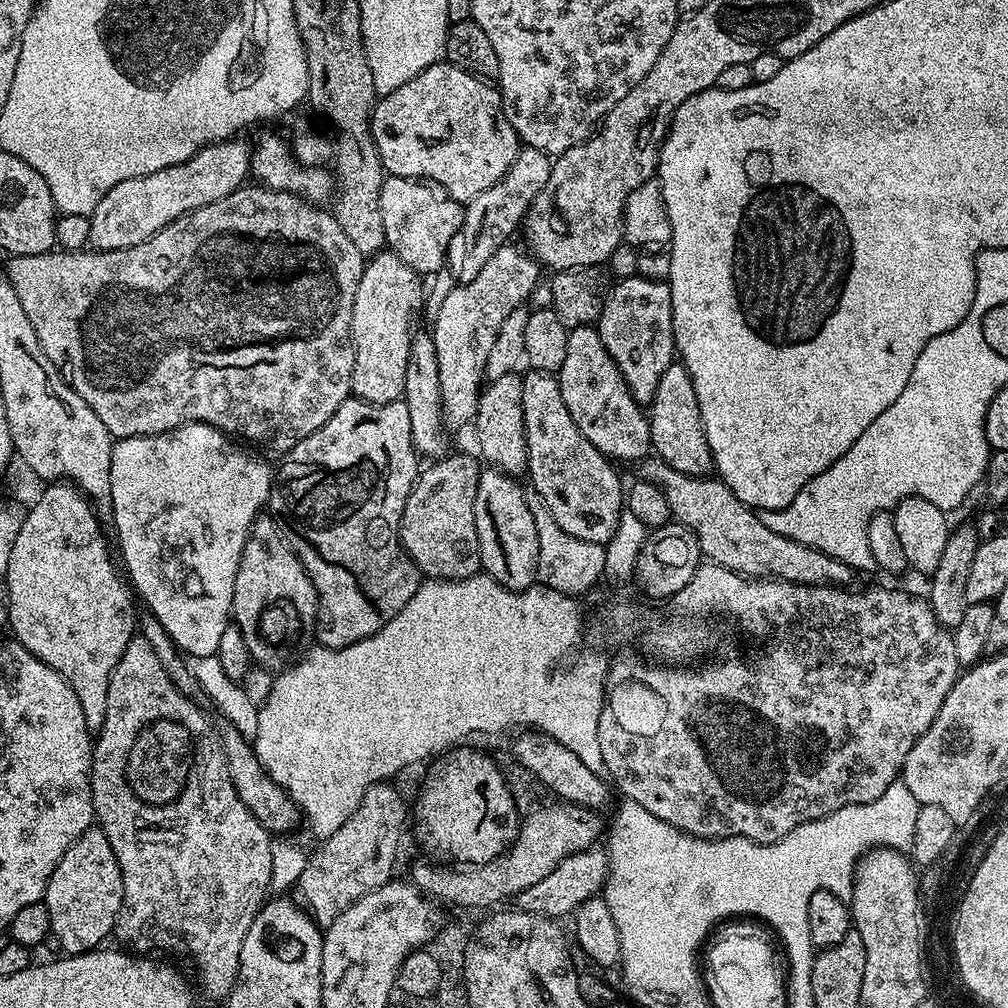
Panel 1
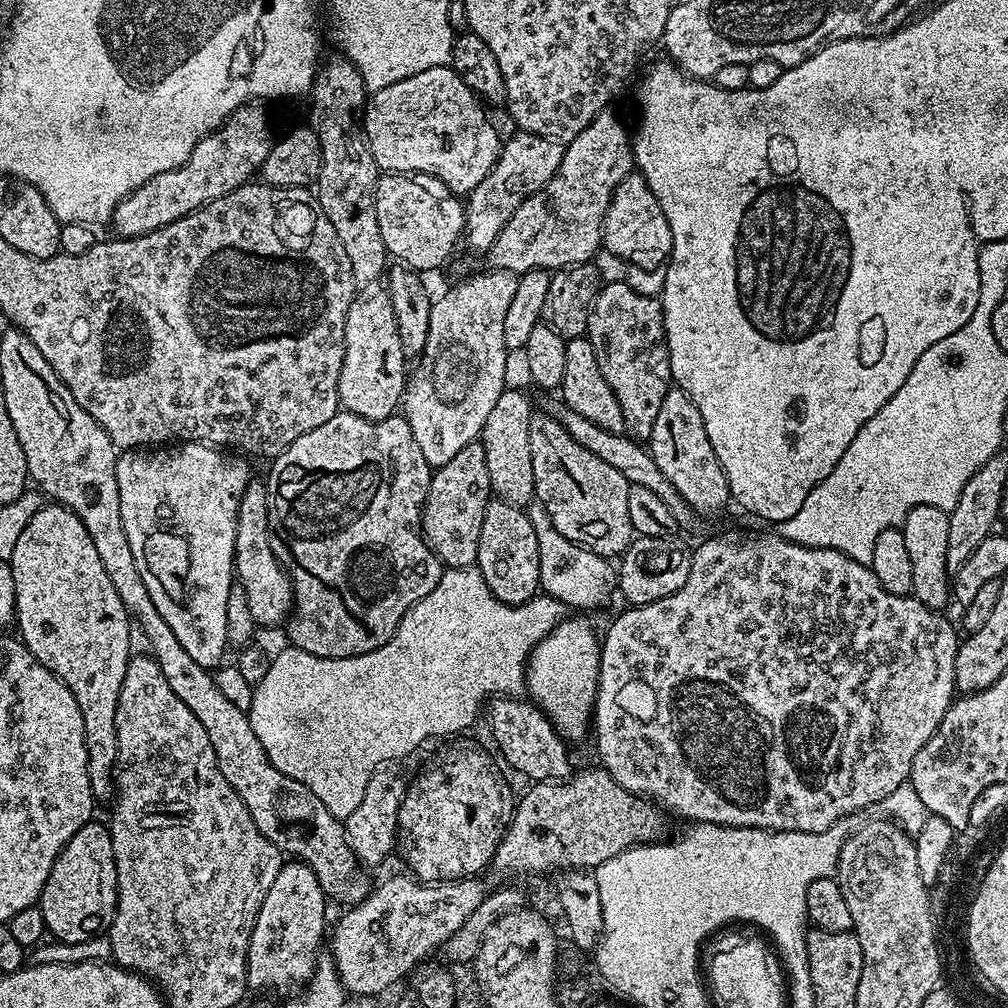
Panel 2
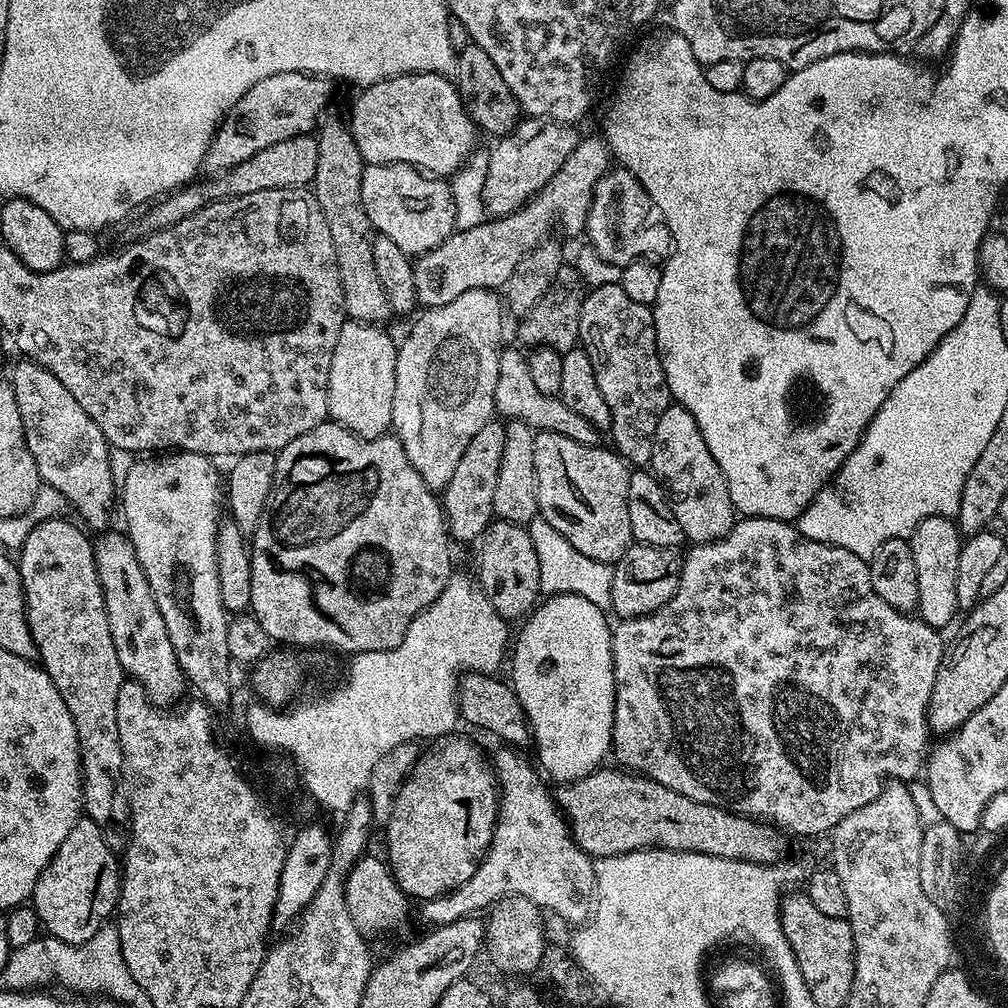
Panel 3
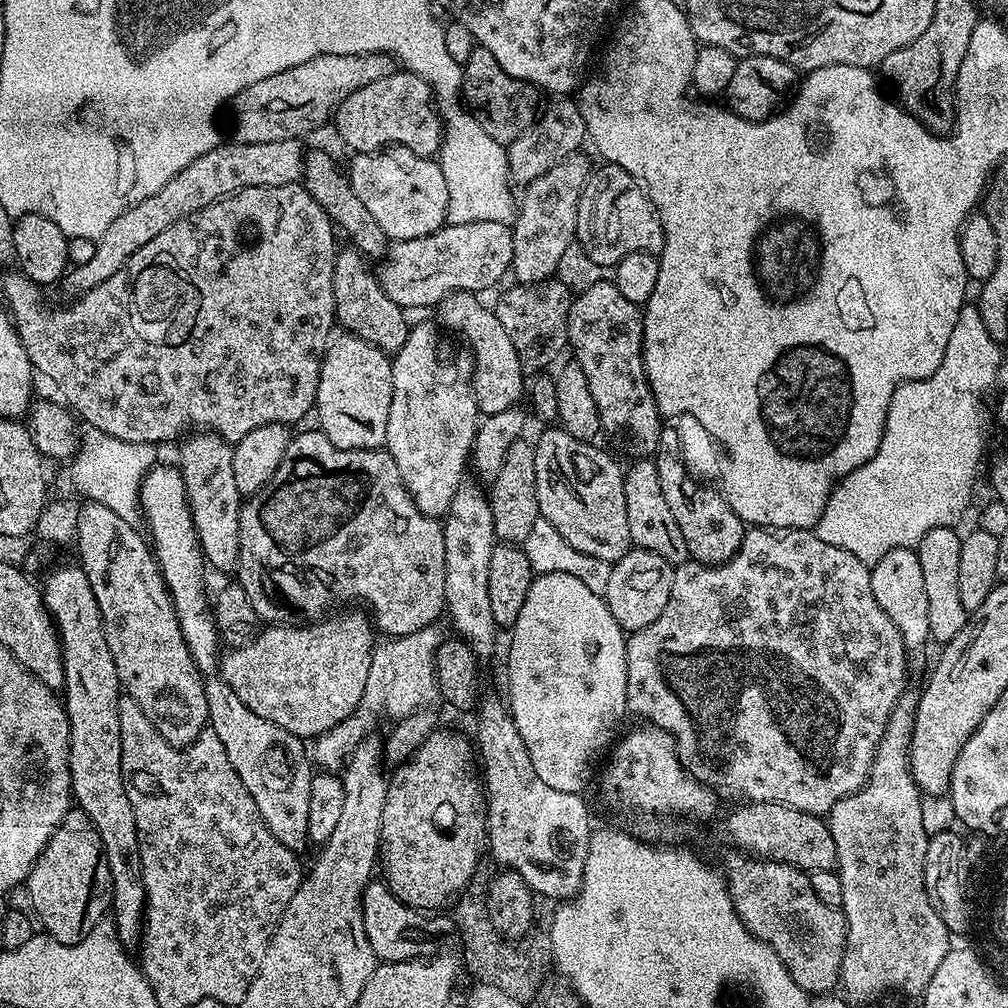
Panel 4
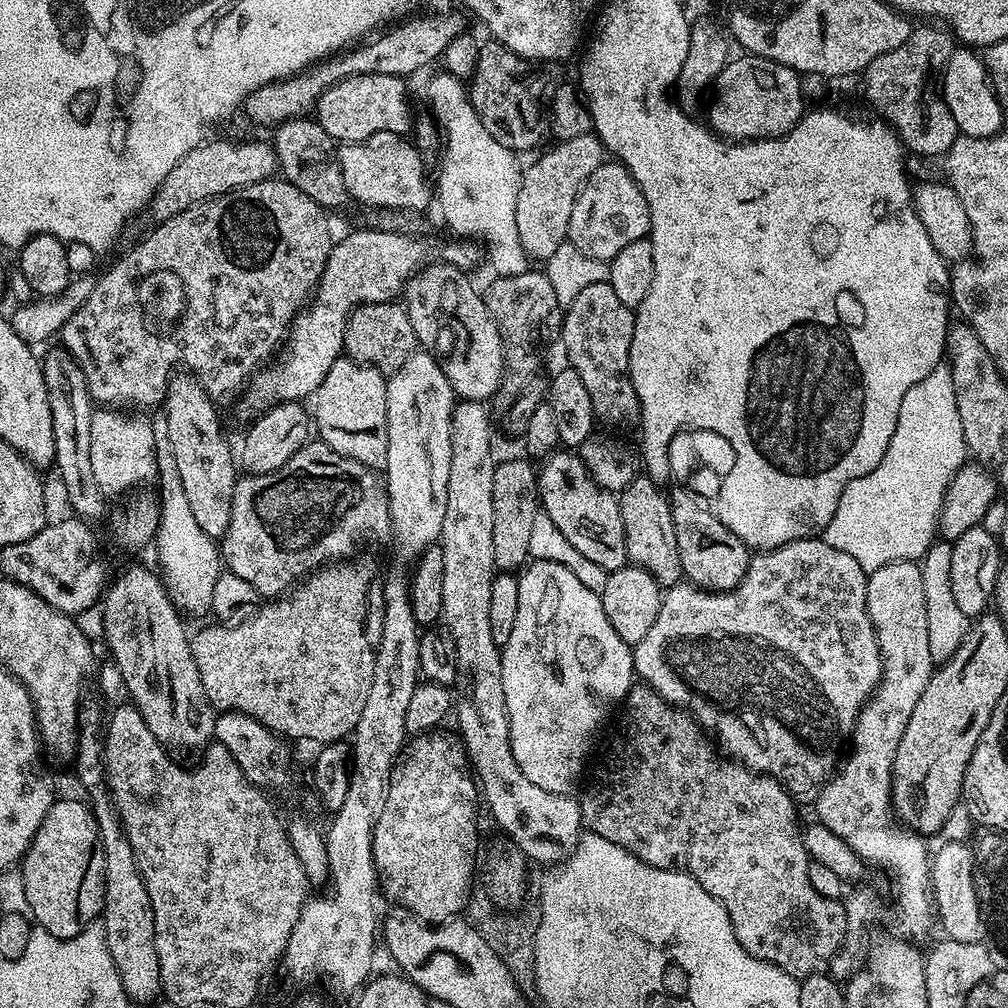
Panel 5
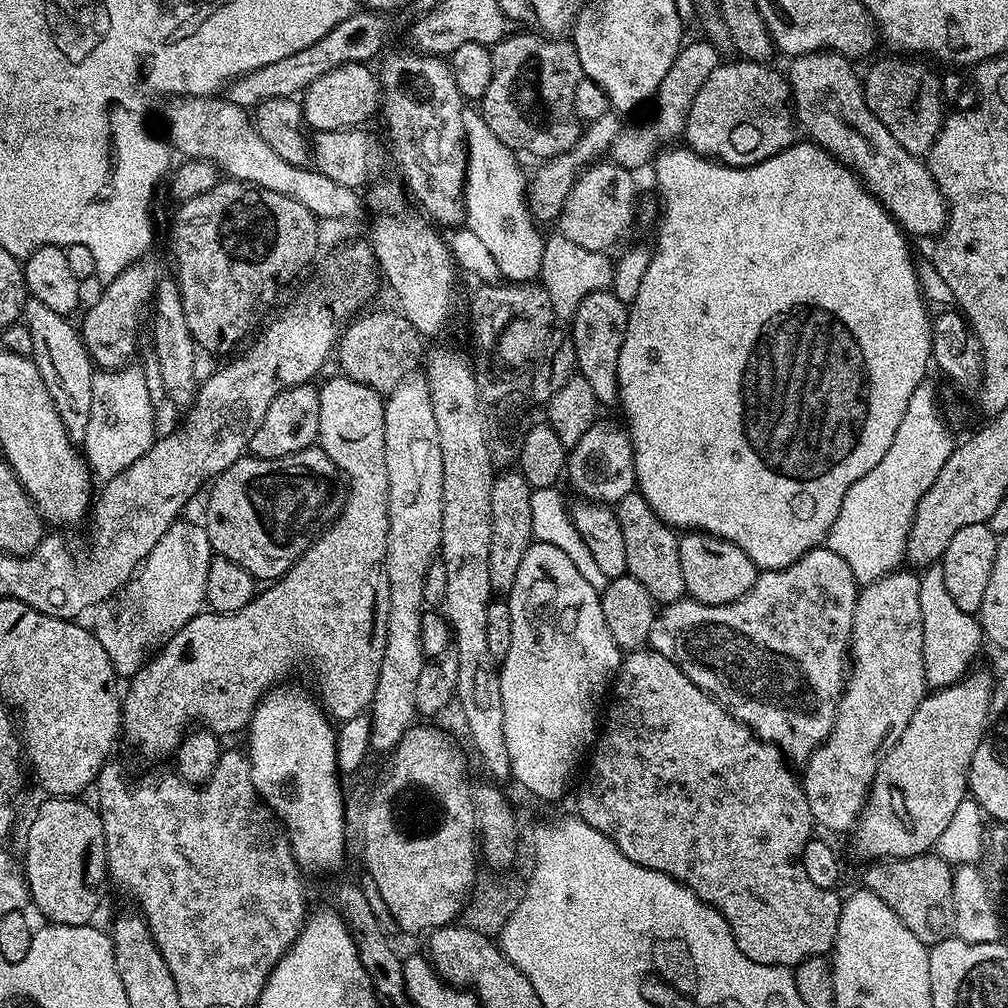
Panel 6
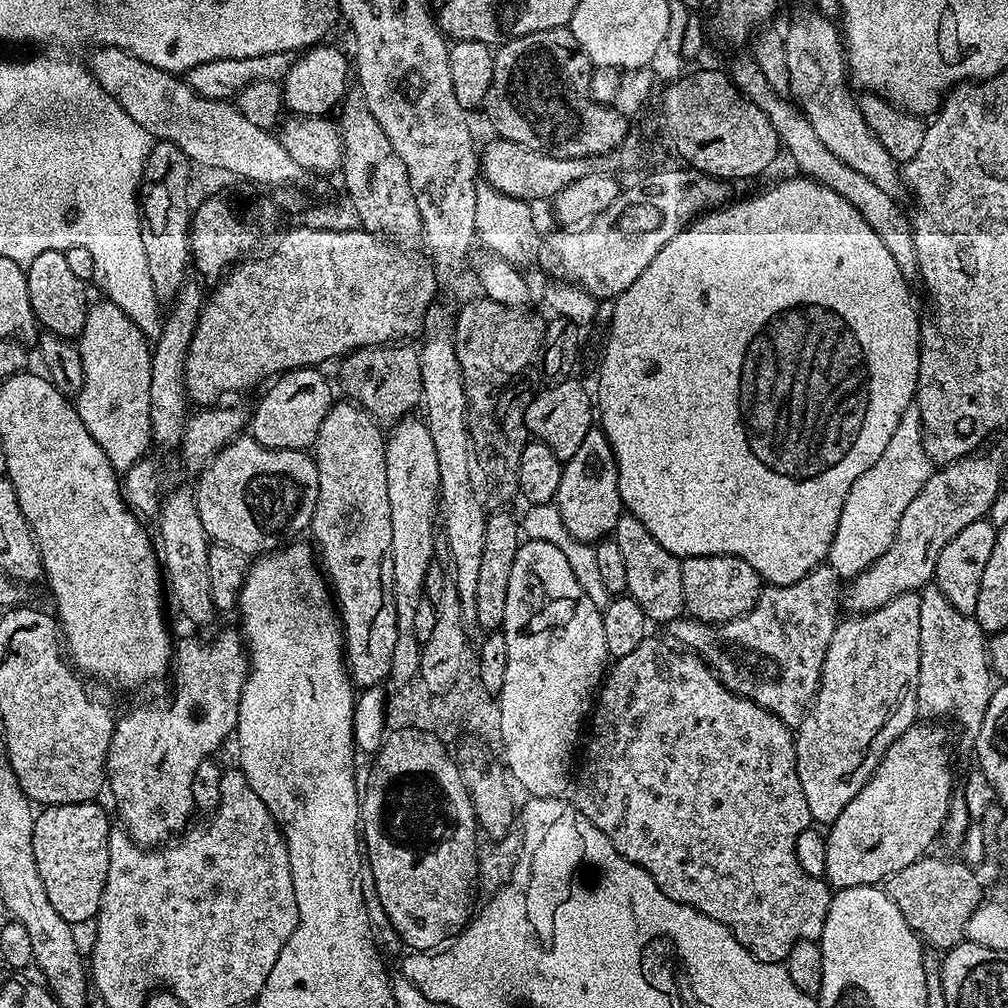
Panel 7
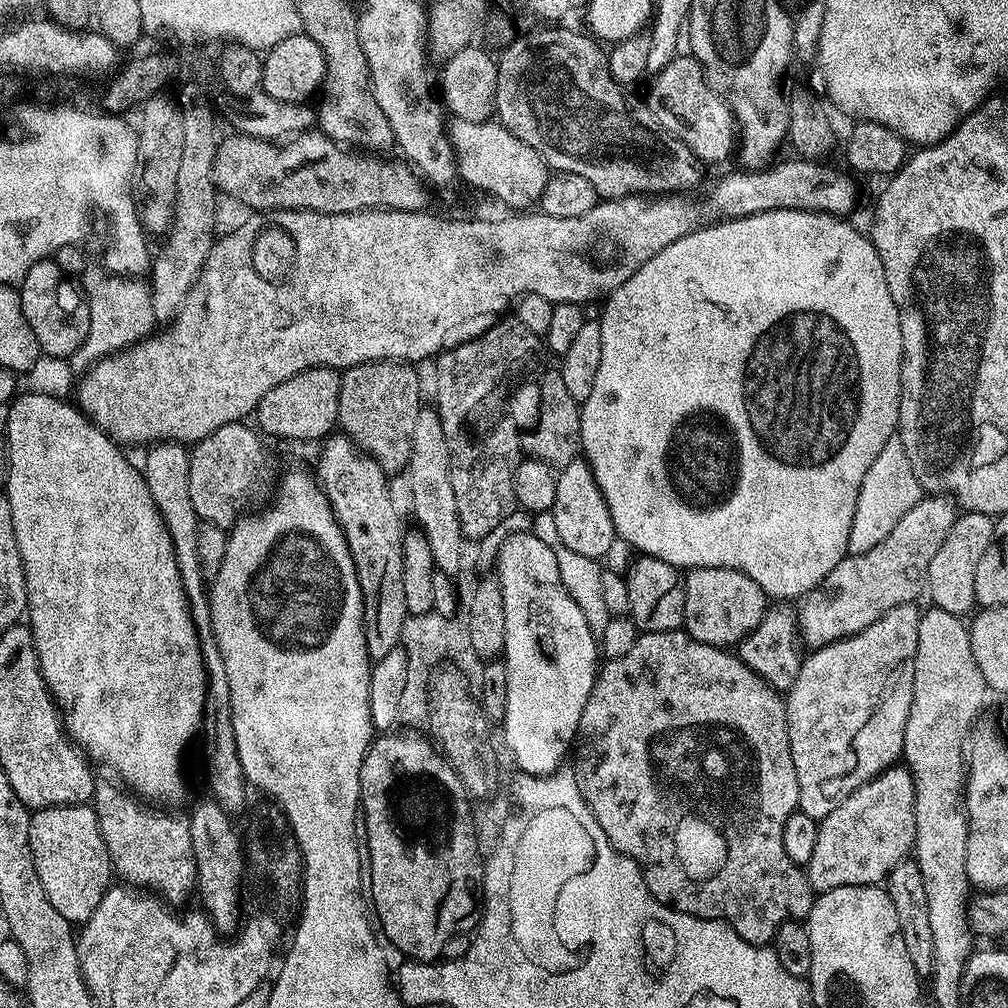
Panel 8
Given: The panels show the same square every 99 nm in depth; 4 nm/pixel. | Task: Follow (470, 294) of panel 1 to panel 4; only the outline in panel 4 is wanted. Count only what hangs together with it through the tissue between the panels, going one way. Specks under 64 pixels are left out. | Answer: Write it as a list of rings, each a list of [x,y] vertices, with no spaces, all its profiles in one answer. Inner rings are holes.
[[[413,323],[408,329],[406,342],[402,342],[400,349],[391,357],[392,401],[384,442],[387,452],[398,466],[398,474],[402,474],[402,482],[412,495],[416,508],[422,510],[422,514],[440,518],[447,513],[454,494],[458,494],[458,486],[465,483],[464,468],[466,472],[470,464],[478,413],[472,389],[473,357],[465,354],[457,360],[447,360],[440,353],[440,336],[436,333],[437,325],[433,324]]]

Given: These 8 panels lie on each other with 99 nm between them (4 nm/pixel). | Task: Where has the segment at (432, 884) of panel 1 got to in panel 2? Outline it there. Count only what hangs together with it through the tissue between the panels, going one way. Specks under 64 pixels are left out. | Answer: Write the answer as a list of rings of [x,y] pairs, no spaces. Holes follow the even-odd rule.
[[[603,766],[595,767],[585,772],[573,771],[566,780],[537,780],[529,783],[524,797],[515,801],[512,820],[492,855],[491,871],[512,876],[515,872],[555,873],[557,870],[588,866],[597,868],[602,862],[622,854],[628,848],[635,848],[637,844],[659,841],[663,837],[660,835],[664,832],[665,813],[651,800],[635,796],[630,790],[618,786],[618,782],[614,782]]]

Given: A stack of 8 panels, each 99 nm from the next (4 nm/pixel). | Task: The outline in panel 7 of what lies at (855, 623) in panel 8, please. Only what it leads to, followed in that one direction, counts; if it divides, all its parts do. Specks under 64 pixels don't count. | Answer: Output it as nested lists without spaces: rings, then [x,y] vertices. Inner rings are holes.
[[[998,449],[980,450],[950,464],[937,467],[924,488],[902,514],[890,550],[865,572],[851,577],[842,592],[842,604],[852,614],[873,612],[907,592],[920,592],[935,577],[938,554],[970,522],[985,519],[998,497],[1004,480],[1004,456]]]

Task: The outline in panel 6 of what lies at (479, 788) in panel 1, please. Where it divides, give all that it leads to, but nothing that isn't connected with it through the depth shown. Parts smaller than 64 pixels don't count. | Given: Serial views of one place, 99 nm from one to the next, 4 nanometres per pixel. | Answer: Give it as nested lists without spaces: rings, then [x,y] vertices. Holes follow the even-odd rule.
[[[420,722],[406,730],[402,738],[392,747],[390,755],[387,757],[388,765],[384,768],[384,773],[380,776],[380,781],[376,784],[376,789],[372,792],[372,797],[368,800],[368,809],[364,812],[364,821],[360,824],[360,832],[364,835],[364,864],[368,867],[368,876],[372,879],[372,884],[376,887],[376,892],[380,895],[382,903],[388,907],[388,912],[392,915],[392,920],[404,932],[424,932],[431,933],[437,928],[442,928],[453,923],[452,920],[463,913],[469,896],[472,893],[472,883],[474,882],[474,870],[477,861],[472,853],[472,828],[474,826],[474,810],[470,798],[474,795],[473,789],[468,789],[468,776],[464,773],[464,756],[460,753],[460,748],[443,732],[440,728],[435,728],[435,723]]]

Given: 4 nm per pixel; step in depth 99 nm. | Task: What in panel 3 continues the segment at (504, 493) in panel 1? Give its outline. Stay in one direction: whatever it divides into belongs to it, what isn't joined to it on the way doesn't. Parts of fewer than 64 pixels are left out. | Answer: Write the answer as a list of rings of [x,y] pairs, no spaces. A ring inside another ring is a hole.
[[[499,518],[493,519],[484,531],[484,535],[480,537],[478,547],[480,547],[478,587],[490,602],[490,606],[494,606],[497,614],[509,622],[515,622],[516,619],[519,621],[521,618],[527,617],[542,596],[540,579],[538,578],[538,554],[534,554],[534,542],[530,542],[527,527],[523,524],[511,524]]]

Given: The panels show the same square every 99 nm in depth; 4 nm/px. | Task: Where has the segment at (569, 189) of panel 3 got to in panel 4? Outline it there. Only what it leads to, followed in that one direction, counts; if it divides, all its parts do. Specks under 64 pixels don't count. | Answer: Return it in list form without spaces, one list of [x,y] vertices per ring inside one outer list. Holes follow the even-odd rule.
[[[462,222],[445,223],[434,234],[422,238],[395,241],[384,253],[378,264],[378,279],[382,290],[396,305],[405,310],[411,308],[428,308],[439,305],[451,292],[471,292],[484,294],[505,275],[509,275],[512,266],[512,230],[502,222]]]

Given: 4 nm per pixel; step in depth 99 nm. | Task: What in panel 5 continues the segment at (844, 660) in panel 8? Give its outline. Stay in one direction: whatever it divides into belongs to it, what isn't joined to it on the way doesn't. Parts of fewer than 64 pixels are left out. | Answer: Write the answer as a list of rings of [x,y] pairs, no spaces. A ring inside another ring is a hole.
[[[903,560],[902,562],[890,562],[886,566],[878,566],[878,570],[868,573],[868,585],[866,586],[866,610],[870,614],[870,622],[876,631],[876,637],[880,643],[880,657],[884,663],[884,669],[880,675],[880,685],[876,687],[875,692],[868,697],[867,704],[860,709],[860,717],[856,719],[856,728],[852,731],[850,737],[850,747],[847,749],[846,755],[843,757],[842,763],[833,772],[828,783],[820,790],[820,795],[814,801],[816,807],[815,819],[819,823],[825,824],[830,830],[834,830],[834,834],[838,834],[838,838],[842,838],[842,842],[846,842],[846,846],[850,846],[850,850],[854,850],[854,854],[858,854],[864,859],[865,865],[876,868],[881,868],[884,872],[889,872],[892,875],[892,884],[896,887],[896,917],[893,918],[892,924],[895,935],[901,938],[911,938],[913,941],[920,942],[920,939],[931,930],[932,924],[934,928],[934,901],[930,891],[930,848],[926,845],[925,837],[919,834],[906,834],[908,836],[900,836],[898,829],[892,825],[894,822],[894,807],[892,801],[892,767],[894,766],[894,754],[898,750],[898,742],[902,742],[902,734],[906,734],[906,722],[910,722],[910,714],[914,714],[914,706],[918,706],[918,698],[922,698],[922,690],[926,690],[926,682],[930,682],[934,671],[932,655],[930,654],[930,641],[928,631],[926,630],[926,598],[922,591],[922,574],[920,573],[919,563],[915,560]]]

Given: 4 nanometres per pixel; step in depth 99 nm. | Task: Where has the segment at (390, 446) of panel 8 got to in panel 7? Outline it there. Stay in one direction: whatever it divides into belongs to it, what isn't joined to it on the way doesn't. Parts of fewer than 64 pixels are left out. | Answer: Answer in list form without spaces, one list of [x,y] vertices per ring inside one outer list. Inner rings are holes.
[[[408,342],[376,344],[372,348],[350,352],[339,361],[340,380],[348,391],[347,399],[366,409],[381,425],[392,426],[405,419],[411,413],[408,411],[421,403],[424,395],[420,354],[410,345]]]

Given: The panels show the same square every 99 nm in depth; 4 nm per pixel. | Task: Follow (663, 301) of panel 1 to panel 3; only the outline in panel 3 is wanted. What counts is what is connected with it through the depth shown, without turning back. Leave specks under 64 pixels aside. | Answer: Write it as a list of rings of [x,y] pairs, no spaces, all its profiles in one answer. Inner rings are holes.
[[[619,283],[591,289],[582,302],[578,344],[590,358],[594,382],[610,406],[611,447],[629,465],[651,465],[654,430],[658,430],[658,418],[666,414],[670,403],[651,307],[634,302]]]

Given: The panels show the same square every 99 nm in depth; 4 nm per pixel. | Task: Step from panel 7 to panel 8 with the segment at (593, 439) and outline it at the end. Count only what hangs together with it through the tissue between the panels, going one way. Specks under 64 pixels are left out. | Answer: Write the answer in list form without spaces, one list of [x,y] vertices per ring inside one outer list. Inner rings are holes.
[[[583,458],[572,460],[565,468],[559,469],[556,481],[558,490],[554,494],[551,514],[554,527],[558,529],[559,547],[574,550],[574,554],[583,554],[585,558],[599,561],[600,556],[611,550],[612,543],[617,543],[618,537],[591,466]]]

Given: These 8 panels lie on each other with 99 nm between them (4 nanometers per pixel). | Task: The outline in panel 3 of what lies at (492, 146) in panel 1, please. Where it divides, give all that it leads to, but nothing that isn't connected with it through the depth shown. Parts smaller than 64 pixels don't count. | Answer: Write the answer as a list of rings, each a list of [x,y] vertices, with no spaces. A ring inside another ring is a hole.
[[[411,72],[389,80],[369,84],[352,104],[350,127],[354,142],[362,154],[365,165],[369,164],[410,164],[437,178],[451,177],[460,165],[473,155],[478,129],[468,116],[460,100],[460,89],[448,76],[433,72]]]

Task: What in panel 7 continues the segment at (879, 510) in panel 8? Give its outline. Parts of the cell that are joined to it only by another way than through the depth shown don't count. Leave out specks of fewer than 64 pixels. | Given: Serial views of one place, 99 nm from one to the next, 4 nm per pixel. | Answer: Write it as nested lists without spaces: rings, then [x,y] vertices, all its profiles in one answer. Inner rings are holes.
[[[912,403],[903,411],[889,445],[882,452],[882,458],[878,458],[878,462],[874,462],[874,466],[870,466],[870,470],[866,470],[866,474],[859,476],[854,486],[850,486],[850,494],[846,494],[846,506],[842,506],[842,518],[838,518],[838,530],[834,534],[834,542],[828,551],[827,567],[833,568],[842,578],[851,578],[862,574],[875,560],[882,558],[882,554],[890,550],[890,542],[894,542],[898,522],[906,507],[910,506],[910,502],[924,488],[931,473],[932,464],[921,441],[920,411],[916,404]]]

